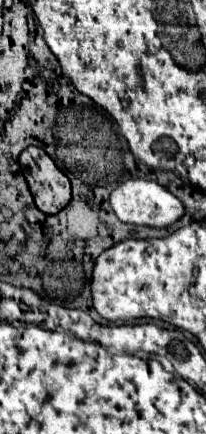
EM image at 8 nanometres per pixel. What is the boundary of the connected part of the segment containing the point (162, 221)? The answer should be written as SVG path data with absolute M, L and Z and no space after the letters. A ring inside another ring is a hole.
M127 180L119 184L111 192L111 206L121 222L135 224L135 226L153 226L153 228L171 226L185 214L183 202L175 198L167 188L151 180Z

